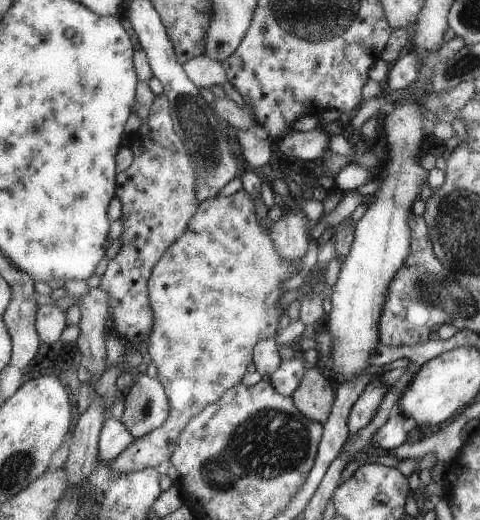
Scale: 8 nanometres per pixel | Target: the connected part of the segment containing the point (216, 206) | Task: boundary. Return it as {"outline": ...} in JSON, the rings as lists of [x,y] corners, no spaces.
{"outline":[[[244,190],[226,198],[219,196],[200,203],[199,210],[188,224],[187,232],[160,258],[148,286],[154,312],[154,330],[148,336],[147,349],[168,394],[171,419],[161,428],[138,437],[134,444],[130,444],[119,458],[111,462],[116,470],[134,473],[171,461],[176,444],[190,420],[210,404],[221,400],[228,390],[241,384],[250,362],[254,360],[256,344],[264,338],[276,337],[282,314],[292,314],[291,309],[285,311],[280,306],[285,294],[282,284],[298,276],[302,265],[300,260],[282,260],[271,232],[260,224],[257,207],[258,203],[252,200],[252,194]]]}

